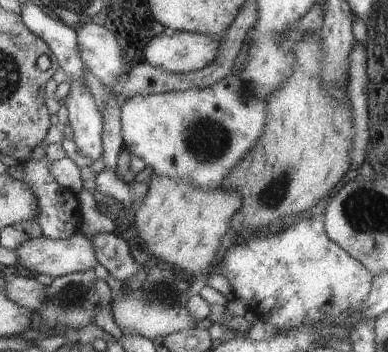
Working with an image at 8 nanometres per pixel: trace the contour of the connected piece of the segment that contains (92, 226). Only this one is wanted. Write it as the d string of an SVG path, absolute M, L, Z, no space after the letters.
M90 191L78 192L77 203L79 203L80 214L83 217L83 229L80 229L83 235L93 241L93 237L99 233L115 232L115 223L105 213L99 211L99 205Z

